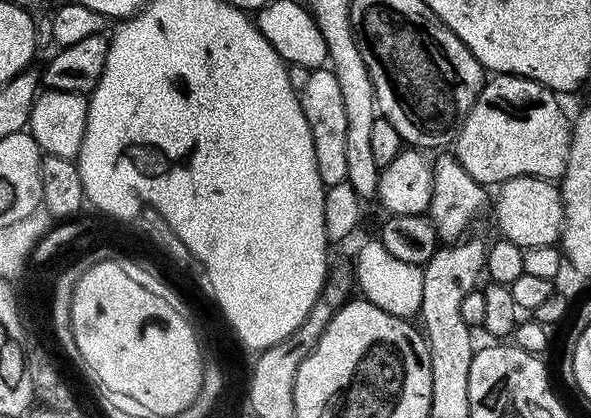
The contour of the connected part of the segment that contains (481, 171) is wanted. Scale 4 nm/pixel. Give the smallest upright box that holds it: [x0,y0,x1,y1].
[456,75,572,186]

